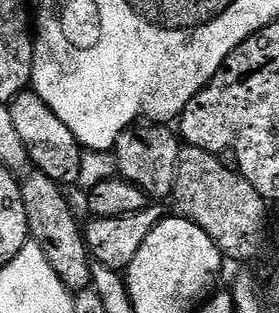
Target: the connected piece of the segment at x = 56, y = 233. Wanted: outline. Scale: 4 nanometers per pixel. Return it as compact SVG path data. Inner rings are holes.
M30 172L25 179L21 179L22 199L24 200L24 212L28 216L28 228L30 238L48 256L48 264L52 264L52 272L60 276L60 280L71 291L87 289L92 283L94 266L90 256L90 250L86 247L86 235L83 227L78 226L74 219L74 210L66 199L67 191L58 186L48 176L37 172Z

